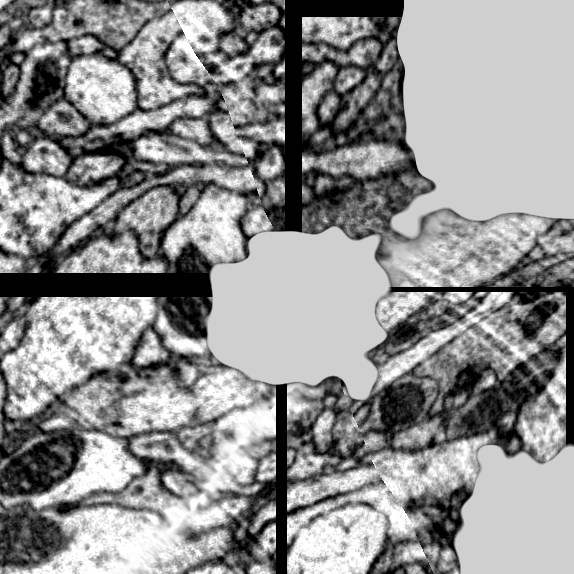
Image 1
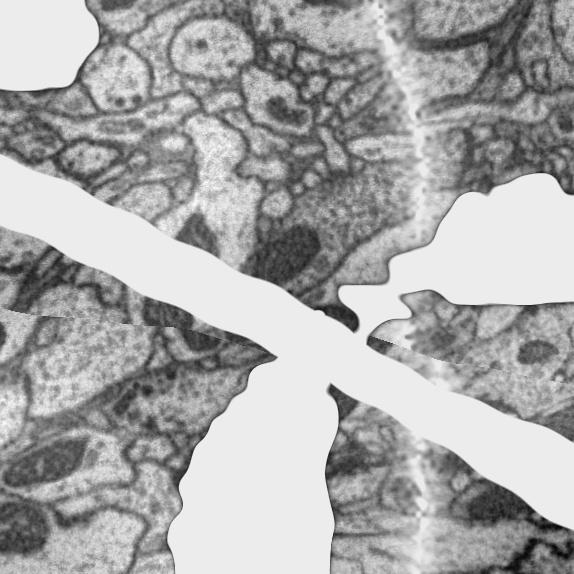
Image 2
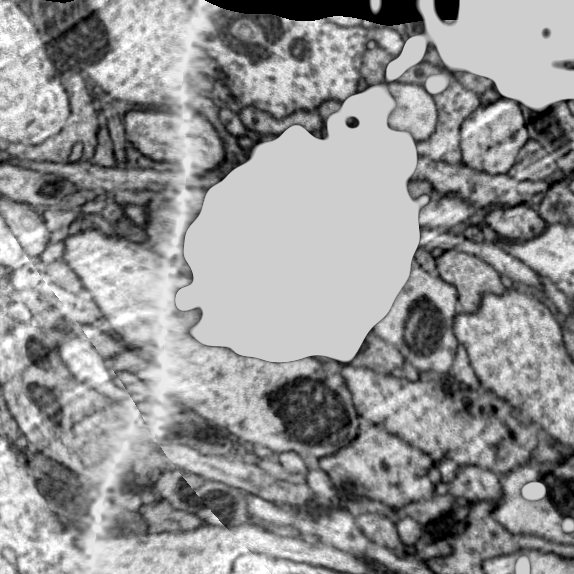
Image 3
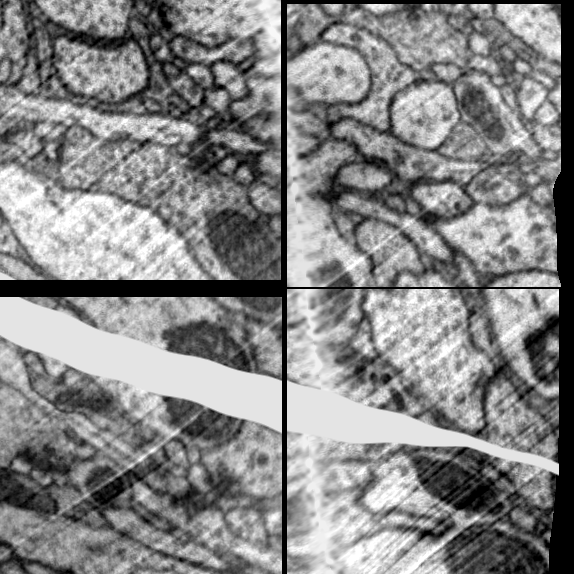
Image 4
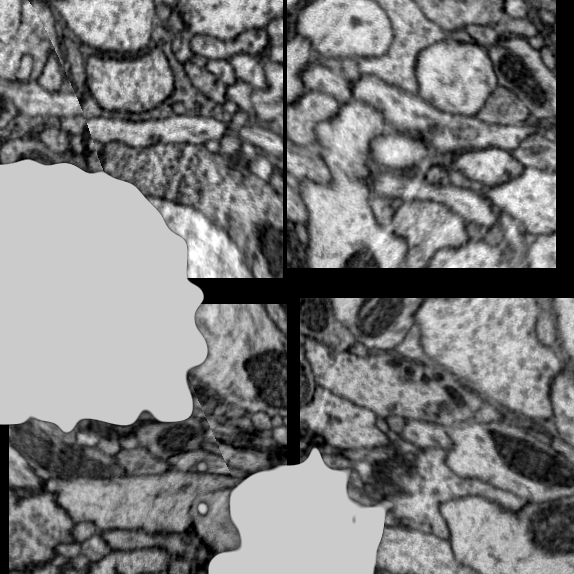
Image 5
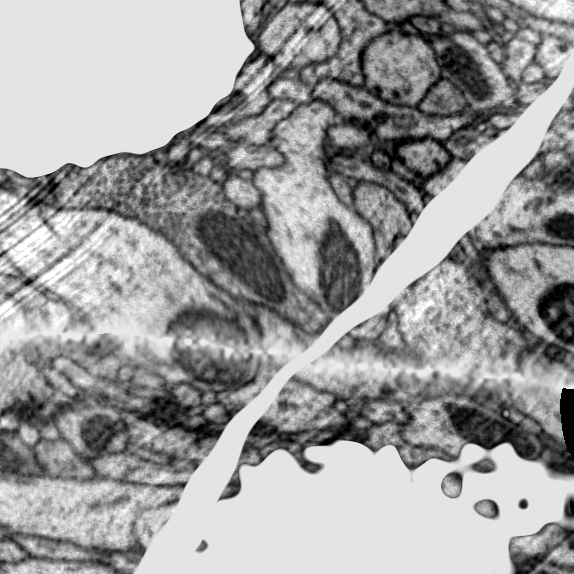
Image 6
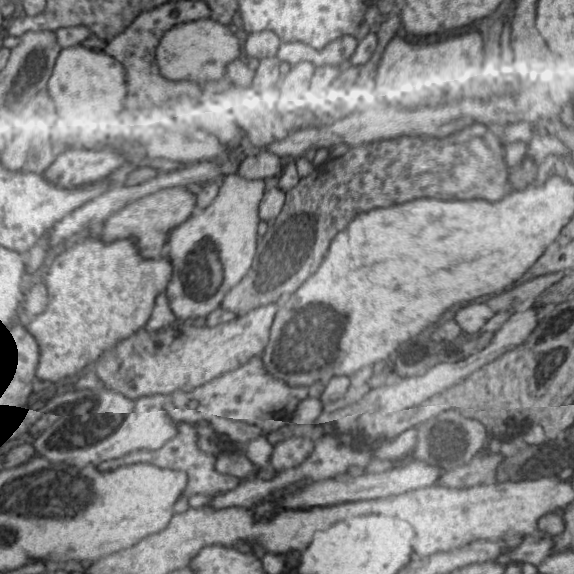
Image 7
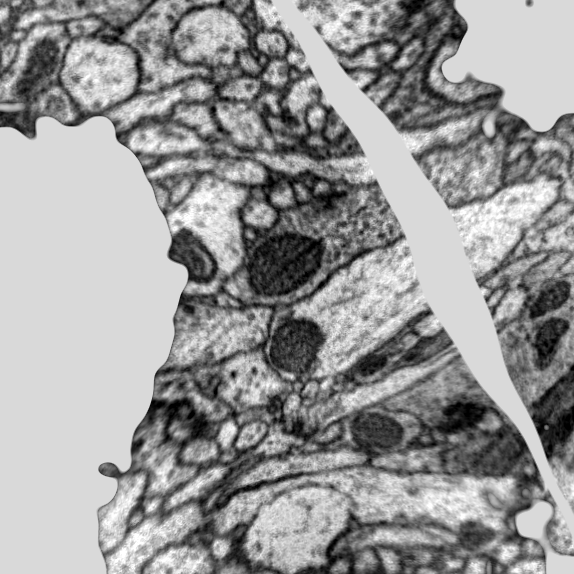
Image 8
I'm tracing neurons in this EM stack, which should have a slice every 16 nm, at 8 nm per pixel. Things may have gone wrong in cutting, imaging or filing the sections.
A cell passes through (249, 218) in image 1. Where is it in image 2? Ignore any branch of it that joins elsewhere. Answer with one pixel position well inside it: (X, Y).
(275, 206)

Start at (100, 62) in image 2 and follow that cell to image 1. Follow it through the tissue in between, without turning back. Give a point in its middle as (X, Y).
(102, 89)

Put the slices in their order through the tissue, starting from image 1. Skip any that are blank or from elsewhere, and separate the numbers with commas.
1, 8, 7, 3, 4, 5, 6, 2

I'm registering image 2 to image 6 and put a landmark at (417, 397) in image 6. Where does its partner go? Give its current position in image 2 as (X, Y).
(118, 430)

